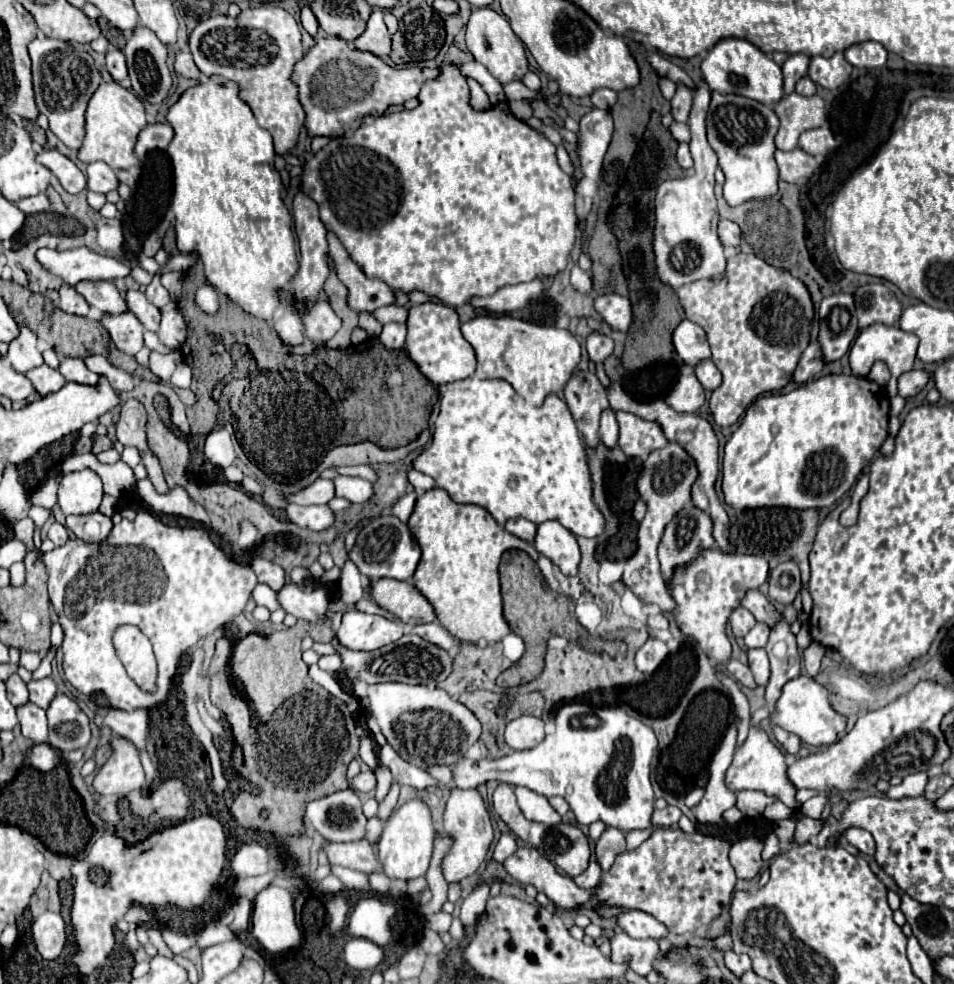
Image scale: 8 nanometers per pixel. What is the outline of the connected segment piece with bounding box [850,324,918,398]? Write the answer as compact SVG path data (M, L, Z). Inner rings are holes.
M872 324L868 328L864 328L858 338L854 340L852 348L850 348L850 366L852 372L856 376L868 376L872 364L876 360L882 360L890 366L891 378L887 384L886 392L888 397L892 398L897 395L898 376L902 372L912 370L914 360L916 360L916 350L918 350L918 336L912 332L904 332L898 326L886 326L886 324Z

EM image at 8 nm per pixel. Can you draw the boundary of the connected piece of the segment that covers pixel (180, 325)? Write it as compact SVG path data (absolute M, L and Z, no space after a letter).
M168 304L162 308L162 322L158 330L158 338L172 348L180 348L186 340L186 322L176 304Z

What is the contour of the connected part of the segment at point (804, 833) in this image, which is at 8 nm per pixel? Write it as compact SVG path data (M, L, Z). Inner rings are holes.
M802 818L802 820L798 820L796 822L796 842L798 844L804 844L804 842L808 842L814 834L818 836L818 832L820 832L820 828L822 828L822 820L812 820L812 818Z

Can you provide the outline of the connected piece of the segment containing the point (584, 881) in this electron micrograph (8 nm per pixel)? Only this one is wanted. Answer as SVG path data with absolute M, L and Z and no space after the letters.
M592 860L592 862L590 862L590 866L586 868L586 872L582 872L580 876L576 876L576 878L574 878L574 882L576 882L576 886L578 886L578 888L590 890L590 888L594 888L594 884L598 884L598 876L602 876L602 870L598 868L596 860Z

